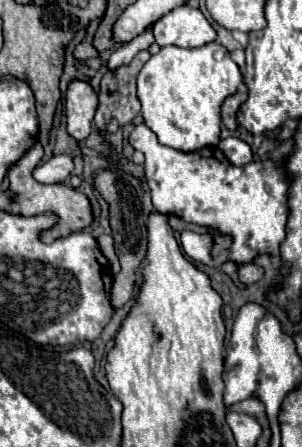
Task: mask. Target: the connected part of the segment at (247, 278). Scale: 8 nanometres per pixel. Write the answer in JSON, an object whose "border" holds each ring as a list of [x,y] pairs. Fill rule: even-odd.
{"border":[[[248,263],[248,265],[240,267],[238,275],[240,275],[240,281],[244,285],[252,285],[252,283],[256,283],[256,281],[260,281],[264,277],[264,269],[260,265],[256,265],[256,263]]]}

